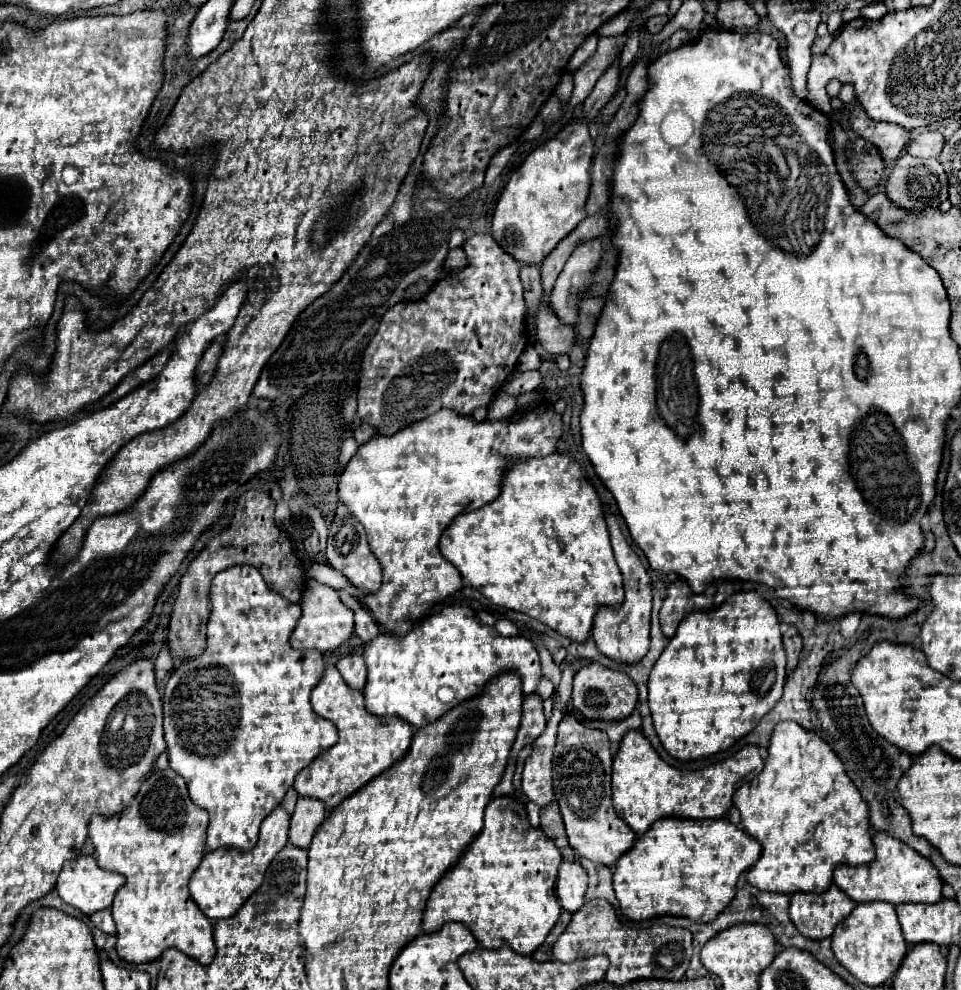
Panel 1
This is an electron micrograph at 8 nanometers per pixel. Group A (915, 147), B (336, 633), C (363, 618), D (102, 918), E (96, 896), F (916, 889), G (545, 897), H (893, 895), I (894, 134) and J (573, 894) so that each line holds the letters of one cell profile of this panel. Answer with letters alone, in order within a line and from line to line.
A
B
C
D
E
F H
G
I
J

